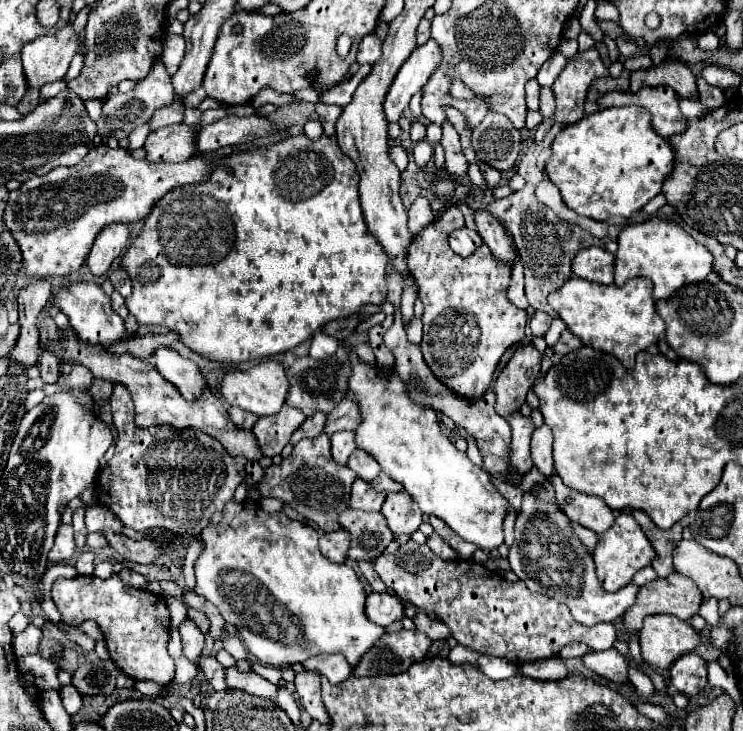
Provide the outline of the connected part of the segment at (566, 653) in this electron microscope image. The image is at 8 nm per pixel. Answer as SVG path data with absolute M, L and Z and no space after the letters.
M569 643L561 649L561 659L573 659L573 657L583 657L589 653L589 647L585 647L585 643Z

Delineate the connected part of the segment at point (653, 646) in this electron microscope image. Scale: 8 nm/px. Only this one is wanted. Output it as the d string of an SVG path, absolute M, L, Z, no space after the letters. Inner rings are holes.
M673 615L645 617L639 631L641 657L655 669L669 669L677 657L693 651L699 645L699 633Z

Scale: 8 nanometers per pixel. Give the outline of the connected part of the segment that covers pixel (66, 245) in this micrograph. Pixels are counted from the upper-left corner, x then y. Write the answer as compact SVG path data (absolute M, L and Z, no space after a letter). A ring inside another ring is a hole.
M101 143L93 147L75 167L57 167L43 177L33 177L25 181L19 189L9 193L3 215L5 229L17 239L17 245L21 249L25 275L45 279L75 273L87 259L97 233L105 225L135 223L137 219L143 219L151 211L153 203L157 203L173 187L205 181L209 177L211 163L213 161L207 161L203 157L191 157L185 163L151 163L147 159L133 159L127 149L113 149Z

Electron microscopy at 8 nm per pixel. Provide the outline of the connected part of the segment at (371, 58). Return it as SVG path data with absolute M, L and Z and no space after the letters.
M377 33L365 35L365 39L361 39L361 43L359 43L357 61L359 61L361 65L363 65L363 63L373 65L379 57L381 57L381 39L377 37Z

